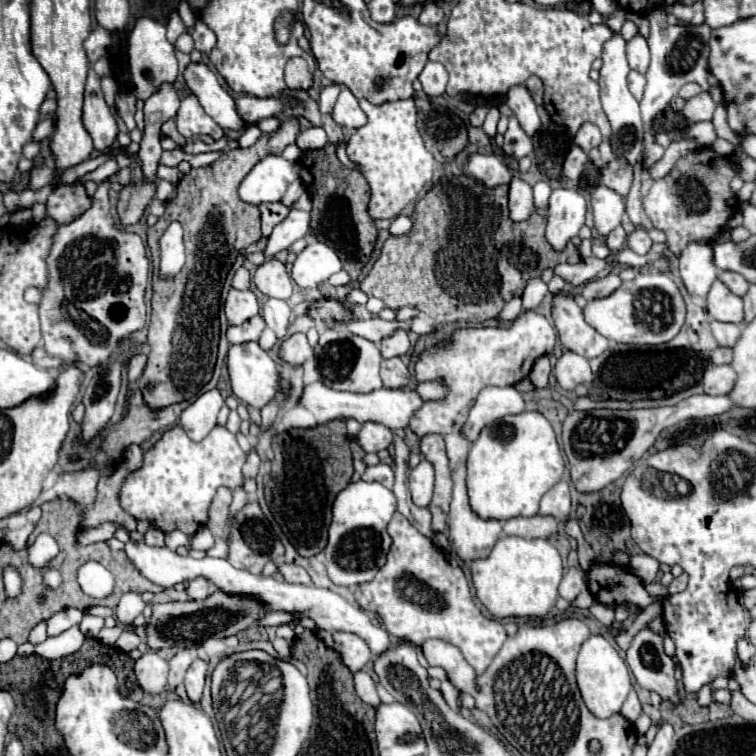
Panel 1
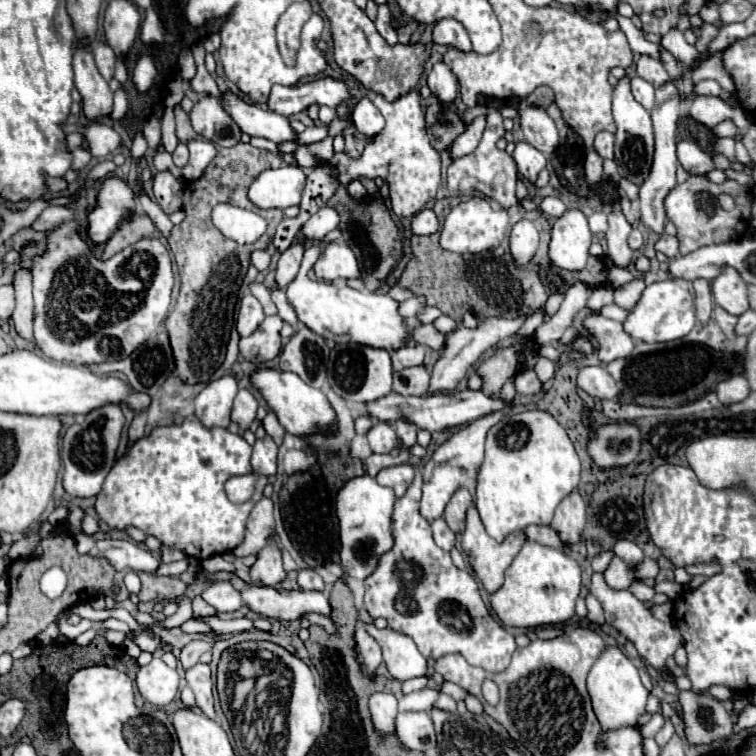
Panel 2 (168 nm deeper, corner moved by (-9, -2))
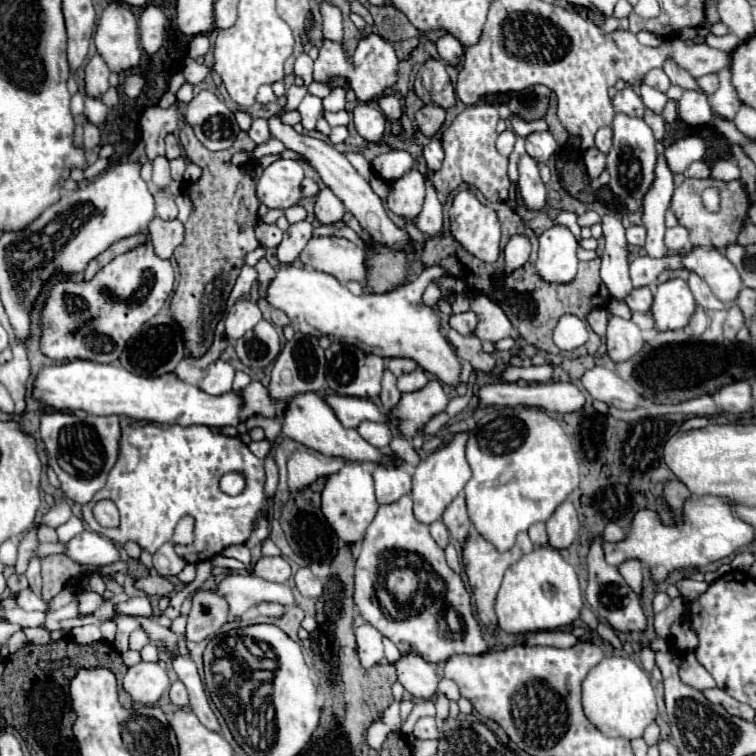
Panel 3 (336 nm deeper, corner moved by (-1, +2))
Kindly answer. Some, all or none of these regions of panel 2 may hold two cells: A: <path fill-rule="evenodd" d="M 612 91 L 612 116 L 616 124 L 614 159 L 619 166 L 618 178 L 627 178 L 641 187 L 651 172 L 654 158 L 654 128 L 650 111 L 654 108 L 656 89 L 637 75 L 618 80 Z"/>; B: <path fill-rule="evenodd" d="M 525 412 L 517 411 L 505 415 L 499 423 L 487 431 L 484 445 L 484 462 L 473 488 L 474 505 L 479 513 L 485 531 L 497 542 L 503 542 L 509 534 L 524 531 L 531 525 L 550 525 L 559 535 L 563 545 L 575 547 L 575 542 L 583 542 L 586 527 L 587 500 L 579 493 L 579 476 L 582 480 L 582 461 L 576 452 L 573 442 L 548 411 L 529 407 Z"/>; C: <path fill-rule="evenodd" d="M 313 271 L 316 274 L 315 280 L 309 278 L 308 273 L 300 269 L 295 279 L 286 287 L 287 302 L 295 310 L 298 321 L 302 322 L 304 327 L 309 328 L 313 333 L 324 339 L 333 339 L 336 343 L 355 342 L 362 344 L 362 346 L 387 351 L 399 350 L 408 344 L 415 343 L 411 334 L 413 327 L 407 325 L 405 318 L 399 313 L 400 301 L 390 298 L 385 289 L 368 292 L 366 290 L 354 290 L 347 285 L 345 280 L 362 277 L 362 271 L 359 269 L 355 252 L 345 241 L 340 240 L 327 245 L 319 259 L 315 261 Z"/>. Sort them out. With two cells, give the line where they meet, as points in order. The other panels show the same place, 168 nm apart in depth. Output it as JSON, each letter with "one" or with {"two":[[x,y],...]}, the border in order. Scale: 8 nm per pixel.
{"A":{"two":[[630,79],[630,93],[649,111]]},"B":{"two":[[578,489],[573,489],[556,506],[550,524]]},"C":{"two":[[316,279],[321,278],[326,281],[344,280]]}}

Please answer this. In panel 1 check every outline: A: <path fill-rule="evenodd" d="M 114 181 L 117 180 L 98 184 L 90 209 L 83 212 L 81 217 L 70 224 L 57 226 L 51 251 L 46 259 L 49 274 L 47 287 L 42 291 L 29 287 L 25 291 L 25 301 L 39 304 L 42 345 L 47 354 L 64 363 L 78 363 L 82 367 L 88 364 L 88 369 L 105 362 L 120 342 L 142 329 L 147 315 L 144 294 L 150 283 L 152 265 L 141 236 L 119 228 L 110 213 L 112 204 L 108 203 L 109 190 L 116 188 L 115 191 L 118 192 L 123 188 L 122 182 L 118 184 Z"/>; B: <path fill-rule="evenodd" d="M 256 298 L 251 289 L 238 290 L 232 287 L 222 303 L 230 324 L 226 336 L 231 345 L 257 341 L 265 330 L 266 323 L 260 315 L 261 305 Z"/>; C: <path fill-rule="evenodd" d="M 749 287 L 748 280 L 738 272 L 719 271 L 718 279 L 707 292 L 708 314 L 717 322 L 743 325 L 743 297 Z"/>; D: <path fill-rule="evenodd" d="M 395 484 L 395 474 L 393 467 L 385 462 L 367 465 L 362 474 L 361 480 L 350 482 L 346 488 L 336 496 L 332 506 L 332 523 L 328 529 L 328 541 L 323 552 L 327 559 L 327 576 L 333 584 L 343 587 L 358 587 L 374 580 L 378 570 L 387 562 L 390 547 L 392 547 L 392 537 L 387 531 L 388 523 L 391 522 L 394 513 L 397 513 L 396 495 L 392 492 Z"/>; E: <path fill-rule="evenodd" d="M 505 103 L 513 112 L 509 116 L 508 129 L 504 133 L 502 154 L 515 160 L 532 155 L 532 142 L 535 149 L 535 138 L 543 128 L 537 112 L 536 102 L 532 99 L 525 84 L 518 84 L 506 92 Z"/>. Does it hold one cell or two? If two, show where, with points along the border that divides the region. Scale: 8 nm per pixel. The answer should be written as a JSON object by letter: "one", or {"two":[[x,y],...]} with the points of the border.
{"A":"one","B":{"two":[[259,314],[253,315],[242,323],[230,325]]},"C":{"two":[[718,279],[736,295],[742,297]]},"D":{"two":[[361,480],[379,481],[390,489]]},"E":{"two":[[513,113],[521,128],[534,138]]}}

